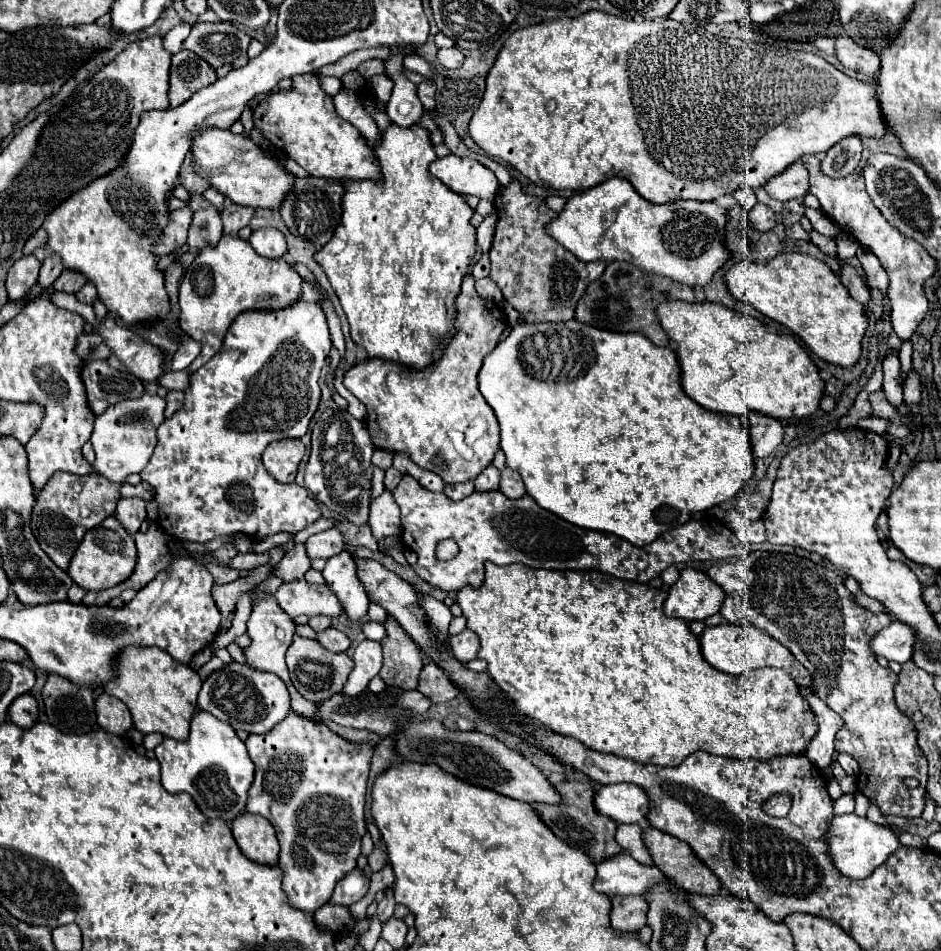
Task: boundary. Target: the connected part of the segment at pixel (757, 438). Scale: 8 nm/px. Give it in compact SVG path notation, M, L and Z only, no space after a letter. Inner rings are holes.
M752 411L748 415L748 433L750 433L750 451L756 459L768 457L784 439L784 425L780 419Z

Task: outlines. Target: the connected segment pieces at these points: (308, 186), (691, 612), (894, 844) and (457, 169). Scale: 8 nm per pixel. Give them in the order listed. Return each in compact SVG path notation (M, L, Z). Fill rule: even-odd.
M296 177L292 189L284 197L284 203L280 205L280 215L288 231L302 241L312 243L316 249L320 249L334 233L342 207L340 207L340 197L344 193L342 183L332 181L332 179L322 179L322 177Z
M688 567L680 571L680 579L668 591L664 615L684 621L704 621L720 611L724 599L726 593L720 585L708 579L706 573Z
M856 813L838 815L832 819L828 843L830 843L828 853L832 855L834 865L840 869L842 875L852 879L864 879L866 875L870 875L874 867L882 865L900 847L898 833L892 831L890 825L872 823L868 817L860 817Z
M456 155L436 159L430 165L430 173L434 173L444 185L460 195L474 195L478 199L492 201L500 189L496 175L490 169L478 161Z

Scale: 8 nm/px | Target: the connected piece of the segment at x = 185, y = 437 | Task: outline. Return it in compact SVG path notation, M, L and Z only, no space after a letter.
M298 299L284 309L244 311L230 325L222 349L192 377L186 399L170 419L158 427L158 447L140 477L154 487L160 505L160 527L182 539L208 543L220 535L242 533L266 539L276 533L298 533L320 519L318 503L296 483L278 483L262 465L262 451L270 441L304 437L320 403L320 369L332 349L326 315L320 303Z

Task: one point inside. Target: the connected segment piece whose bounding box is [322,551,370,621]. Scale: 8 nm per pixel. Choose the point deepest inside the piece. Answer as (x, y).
(340, 572)

